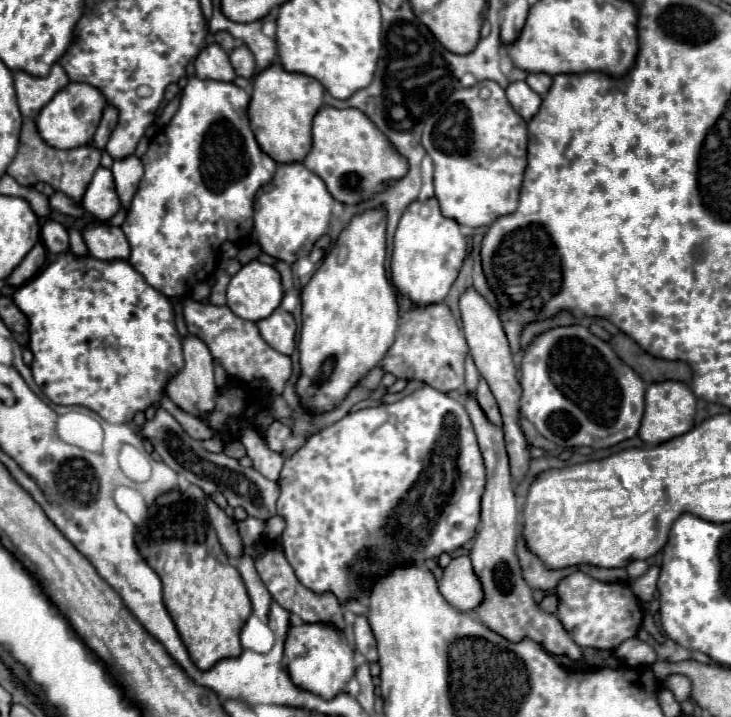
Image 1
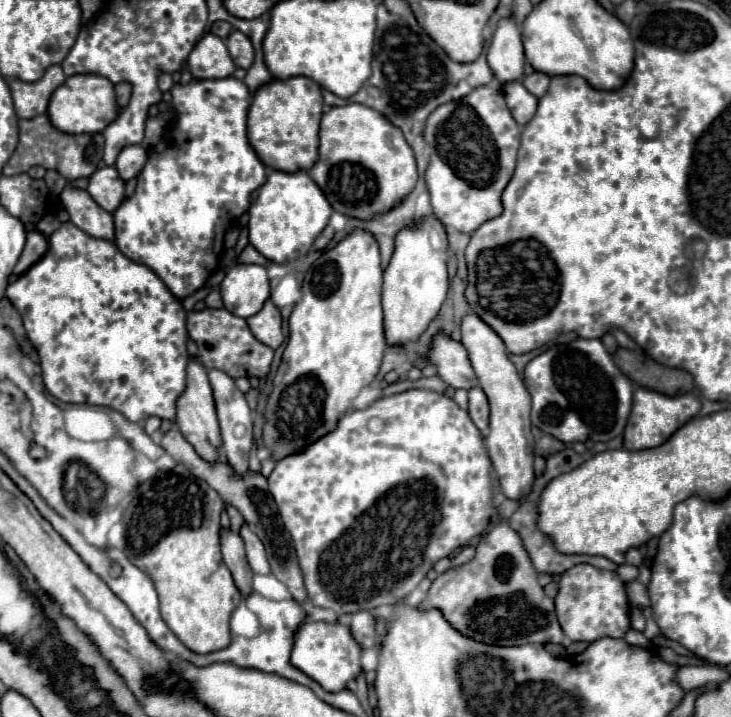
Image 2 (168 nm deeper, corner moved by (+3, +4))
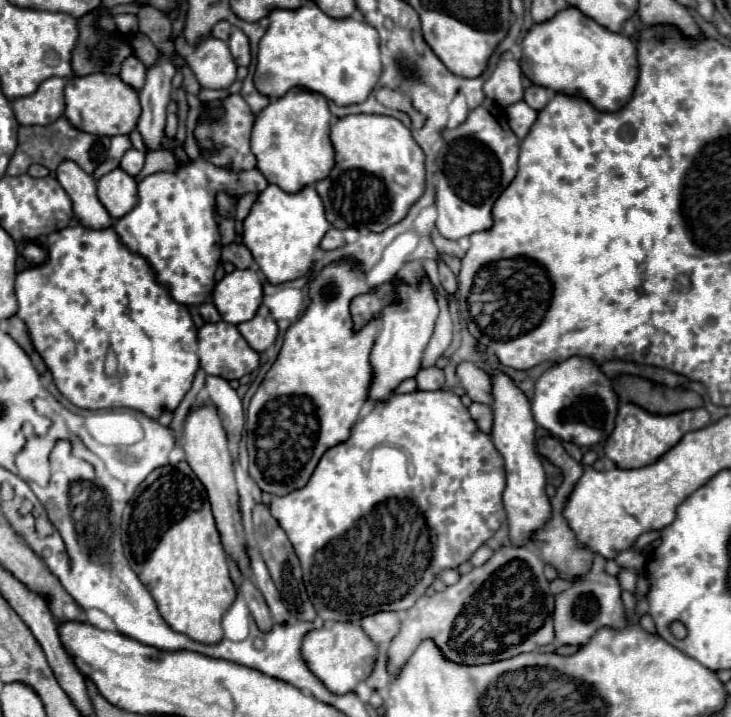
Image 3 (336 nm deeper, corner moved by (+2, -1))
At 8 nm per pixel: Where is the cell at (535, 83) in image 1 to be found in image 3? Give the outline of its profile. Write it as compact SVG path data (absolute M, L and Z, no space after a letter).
M529 86L527 90L525 90L525 102L533 108L533 110L541 110L541 108L545 108L545 104L549 102L549 98L551 98L551 94L549 94L549 90L545 90L543 86Z

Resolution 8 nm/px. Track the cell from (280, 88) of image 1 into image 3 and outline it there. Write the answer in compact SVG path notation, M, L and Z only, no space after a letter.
M293 88L283 98L273 100L267 108L259 112L255 118L255 126L251 132L251 152L257 158L257 170L267 178L269 184L277 184L285 192L299 192L305 188L305 184L315 184L317 180L323 180L329 176L333 168L333 144L329 140L329 128L331 128L331 112L327 106L327 100L317 94L309 92L305 88Z

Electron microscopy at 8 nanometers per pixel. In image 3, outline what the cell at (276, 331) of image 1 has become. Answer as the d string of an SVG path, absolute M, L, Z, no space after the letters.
M259 306L257 314L251 320L237 324L237 330L241 332L241 336L247 340L247 344L255 352L267 350L277 338L277 324L269 316L269 308L267 306Z

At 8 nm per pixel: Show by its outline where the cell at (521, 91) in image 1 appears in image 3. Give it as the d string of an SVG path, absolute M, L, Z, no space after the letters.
M517 102L517 104L509 106L505 110L505 114L507 114L509 128L515 132L515 136L519 140L523 140L529 134L533 122L537 120L537 112L533 108L529 108L525 102Z

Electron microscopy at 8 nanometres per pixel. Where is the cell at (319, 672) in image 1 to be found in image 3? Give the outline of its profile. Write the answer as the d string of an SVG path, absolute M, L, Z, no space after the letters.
M329 622L321 630L311 630L303 640L303 656L309 670L335 694L353 692L355 686L373 672L377 652L377 644L365 636L365 630L349 622Z

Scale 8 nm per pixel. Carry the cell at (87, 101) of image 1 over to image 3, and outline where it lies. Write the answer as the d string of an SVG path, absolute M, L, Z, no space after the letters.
M97 72L89 76L75 76L65 86L65 116L67 120L89 134L97 136L121 136L137 128L141 116L139 92L133 92L117 74Z

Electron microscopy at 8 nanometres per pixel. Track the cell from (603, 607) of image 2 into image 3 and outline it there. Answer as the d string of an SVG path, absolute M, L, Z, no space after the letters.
M595 554L593 568L587 576L575 580L573 588L555 596L555 610L553 610L553 624L555 624L555 642L559 644L585 644L599 628L611 626L615 630L627 626L623 616L623 602L621 602L621 588L615 576L605 574L603 570L605 558Z

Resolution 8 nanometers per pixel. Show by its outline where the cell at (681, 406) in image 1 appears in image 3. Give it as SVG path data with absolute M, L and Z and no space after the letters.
M621 402L617 406L617 420L611 436L605 442L605 456L617 466L617 468L643 468L645 464L653 464L659 456L663 456L669 448L673 448L685 432L693 432L699 428L705 428L709 424L709 412L705 408L697 410L685 410L679 414L669 416L655 416L645 412L643 408L635 404Z

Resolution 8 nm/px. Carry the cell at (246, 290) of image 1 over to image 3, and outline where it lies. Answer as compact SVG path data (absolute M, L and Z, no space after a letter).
M233 270L225 274L213 290L213 304L229 324L241 324L255 316L263 300L263 286L253 270Z

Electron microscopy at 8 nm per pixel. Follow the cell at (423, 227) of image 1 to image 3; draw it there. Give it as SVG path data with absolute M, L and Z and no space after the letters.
M427 278L419 286L397 284L397 292L401 296L401 302L391 304L383 310L381 330L375 336L375 344L373 344L371 358L369 358L373 372L371 372L371 384L369 384L367 398L373 402L389 400L395 388L403 380L417 376L417 372L421 370L423 350L433 334L433 326L439 316L439 306L433 294L433 286Z

